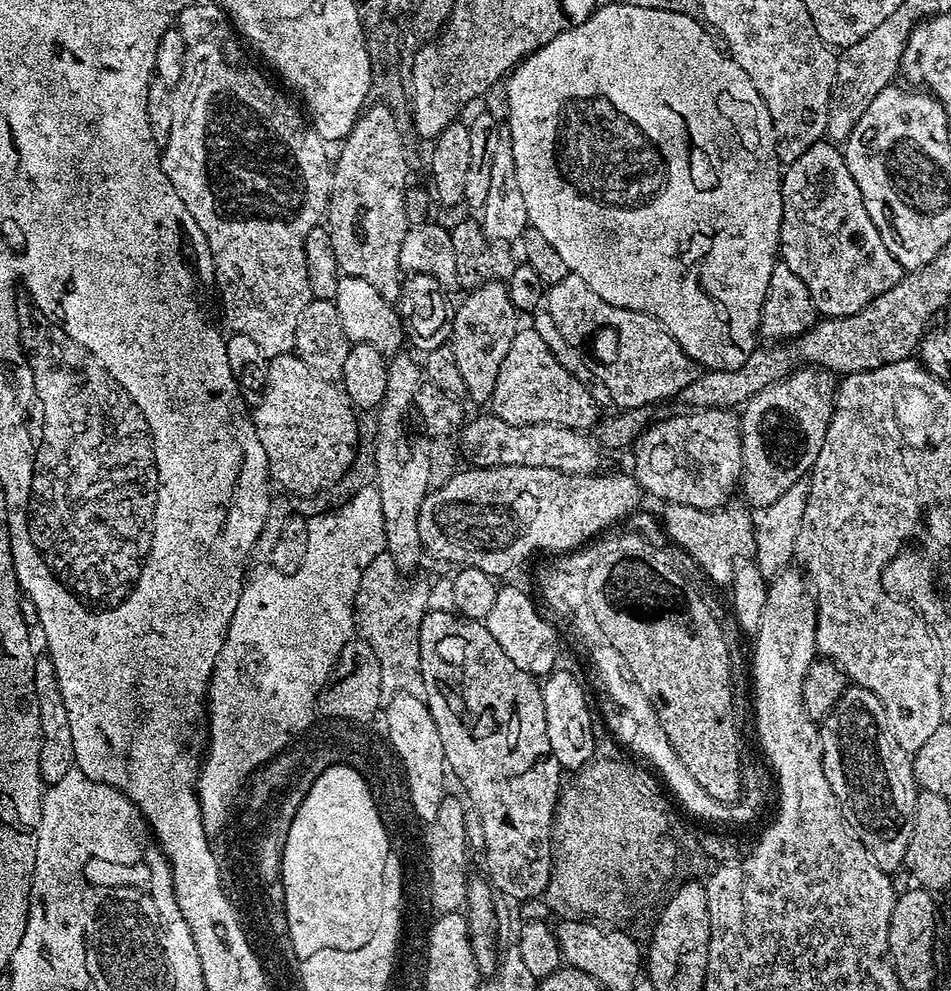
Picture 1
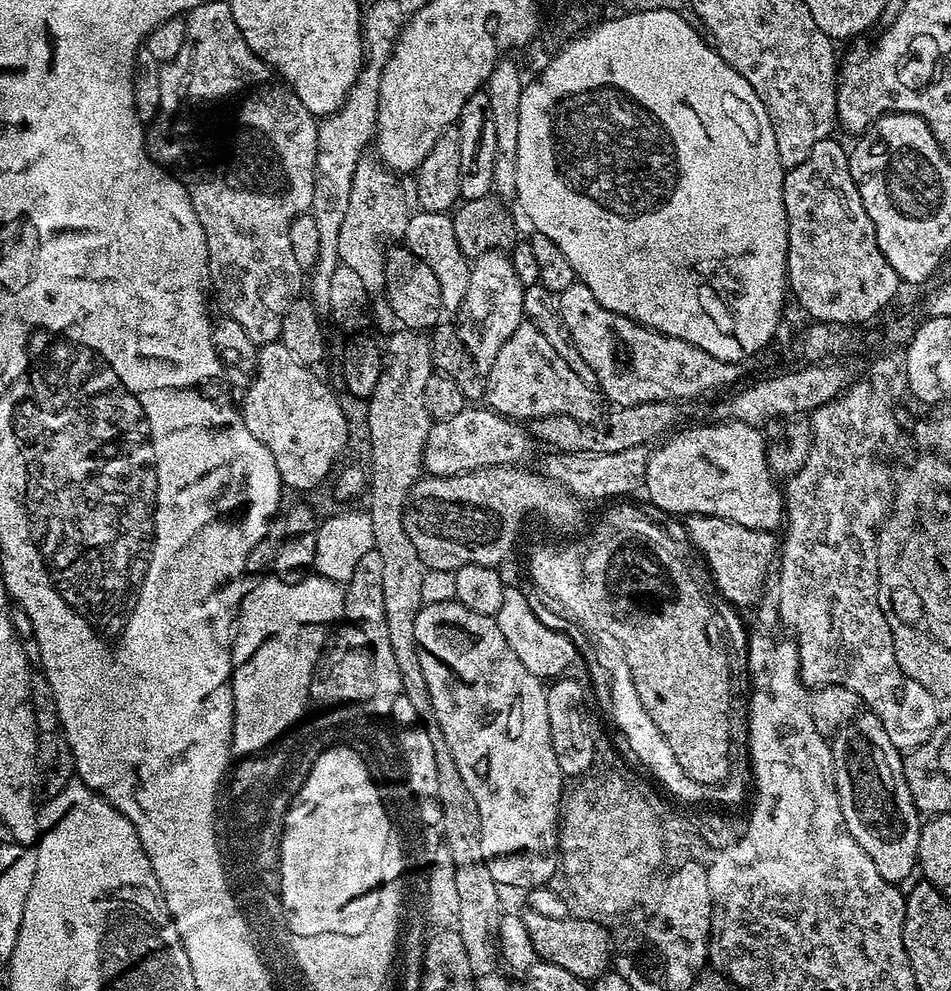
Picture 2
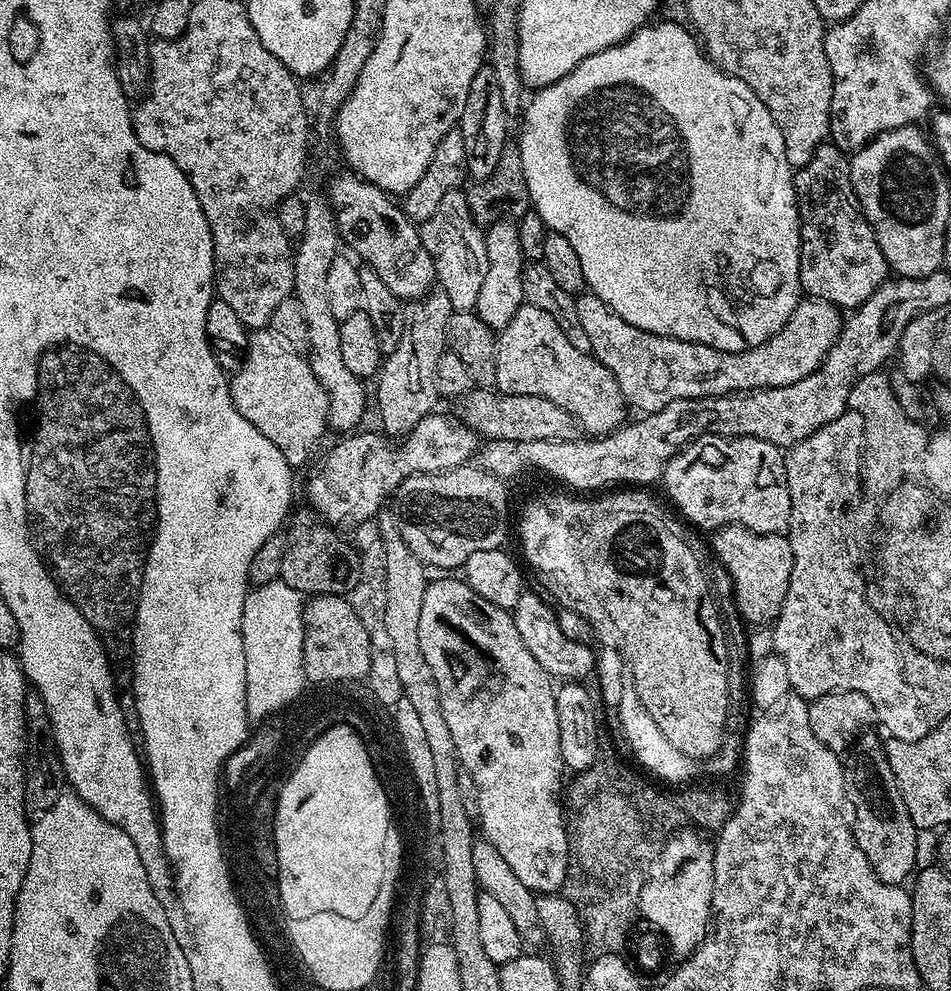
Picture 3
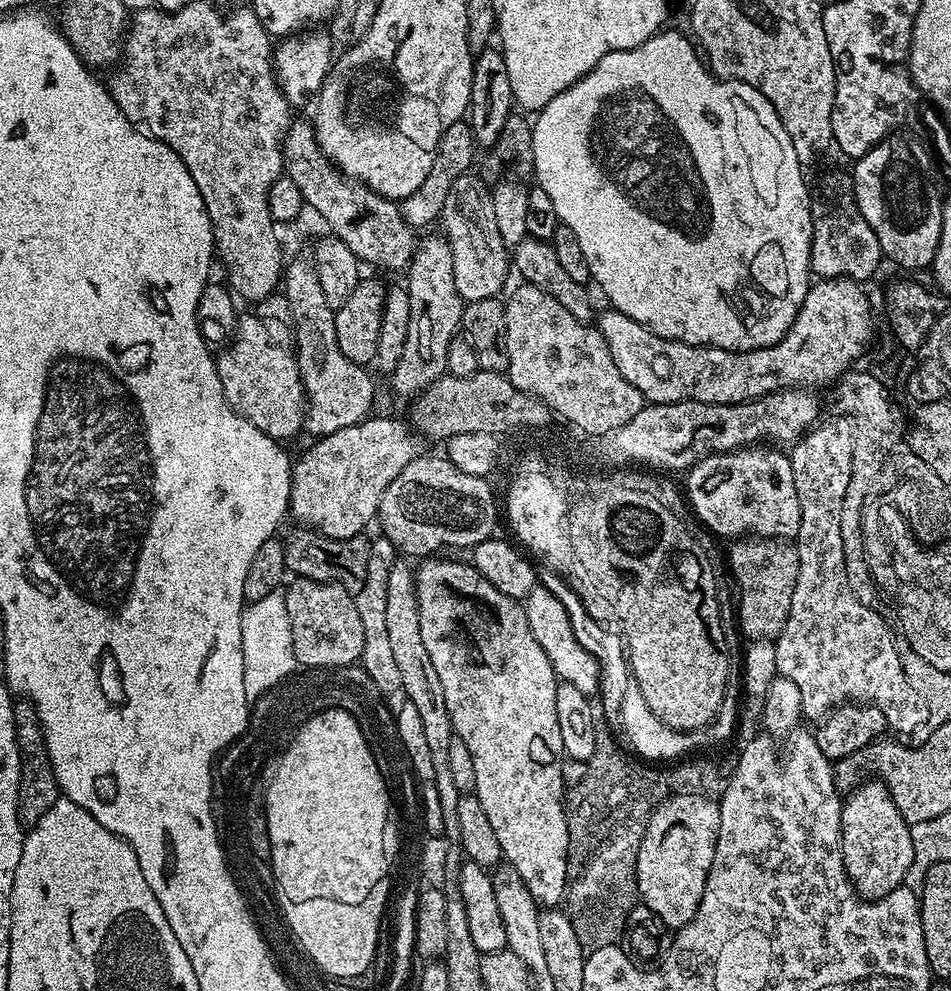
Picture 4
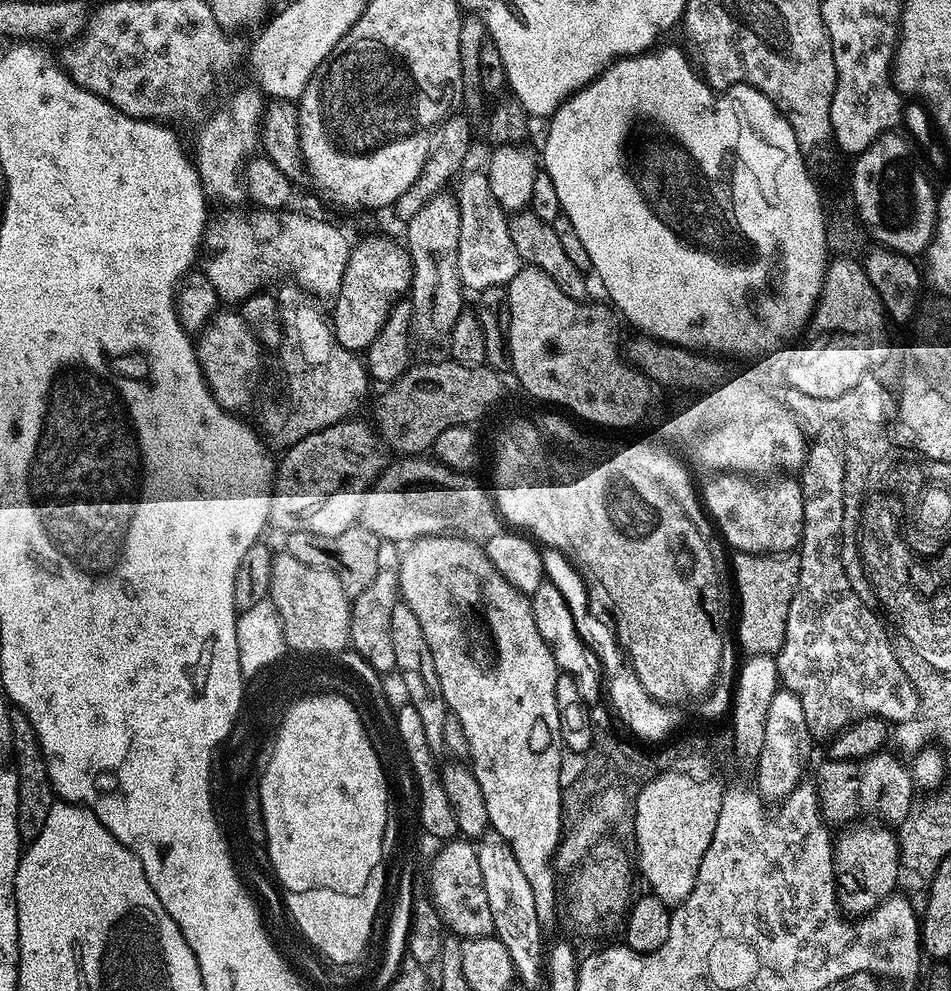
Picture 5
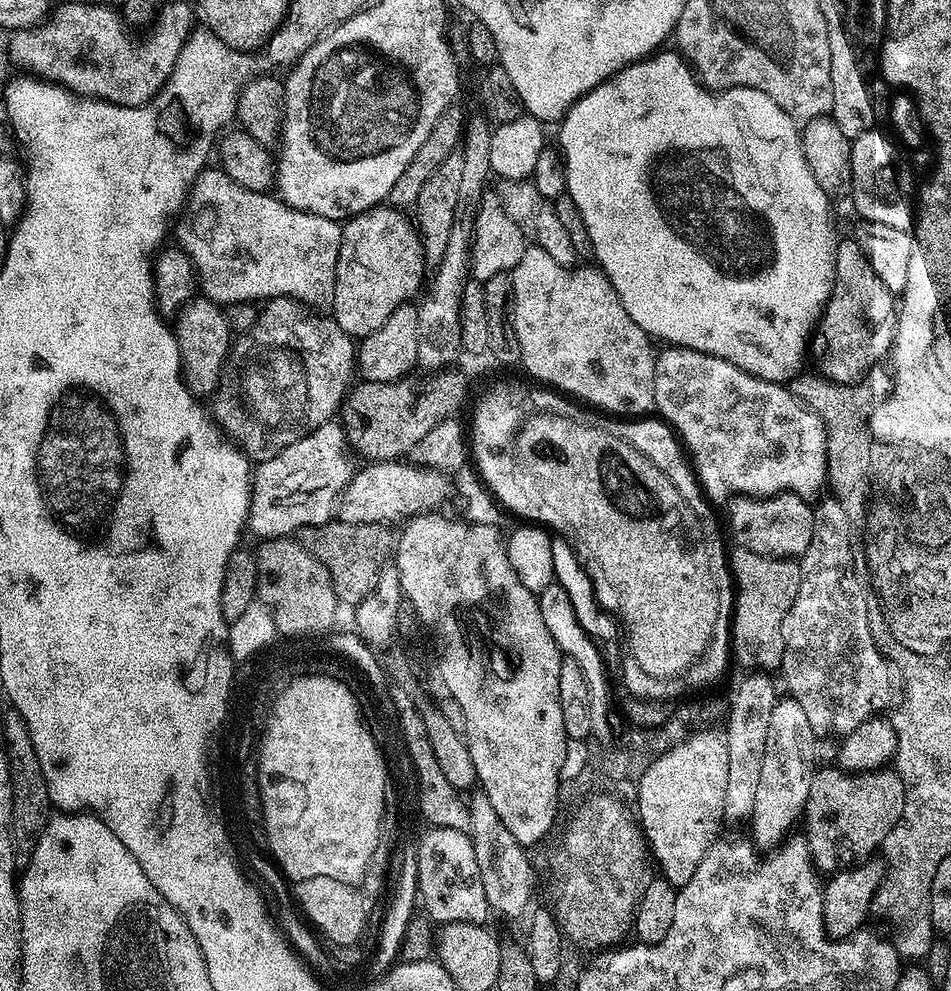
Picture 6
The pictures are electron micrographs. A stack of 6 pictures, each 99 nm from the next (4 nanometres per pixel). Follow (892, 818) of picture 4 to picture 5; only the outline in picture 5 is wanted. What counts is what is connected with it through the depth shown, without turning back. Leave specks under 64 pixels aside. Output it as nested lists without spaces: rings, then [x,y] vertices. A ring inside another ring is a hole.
[[[888,826],[876,827],[880,828],[856,828],[840,837],[837,835],[834,840],[836,898],[841,913],[852,918],[867,916],[898,888],[900,846],[897,833]]]

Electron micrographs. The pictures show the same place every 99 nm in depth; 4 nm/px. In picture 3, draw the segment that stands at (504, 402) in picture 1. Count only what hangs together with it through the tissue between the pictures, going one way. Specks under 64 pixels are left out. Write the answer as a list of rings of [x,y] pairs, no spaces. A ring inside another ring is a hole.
[[[530,303],[521,304],[510,318],[510,322],[505,328],[499,329],[496,341],[496,378],[495,387],[506,394],[518,394],[519,396],[537,396],[546,398],[554,402],[554,406],[562,406],[576,419],[576,423],[588,434],[607,434],[616,431],[625,423],[624,408],[626,401],[622,390],[618,386],[618,381],[614,379],[614,374],[605,364],[601,364],[591,352],[578,350],[566,334],[562,326],[546,314],[546,310],[540,310],[538,306]]]

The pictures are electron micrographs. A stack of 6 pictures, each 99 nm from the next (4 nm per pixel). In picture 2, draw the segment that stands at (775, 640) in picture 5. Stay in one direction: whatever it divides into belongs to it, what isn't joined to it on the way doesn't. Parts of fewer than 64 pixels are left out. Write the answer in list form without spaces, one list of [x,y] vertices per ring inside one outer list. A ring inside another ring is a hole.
[[[713,516],[687,517],[687,539],[703,557],[712,574],[717,590],[737,609],[756,606],[760,602],[766,585],[769,583],[768,571],[773,571],[778,560],[778,540],[772,532],[754,530],[750,526],[738,526],[726,518]]]

